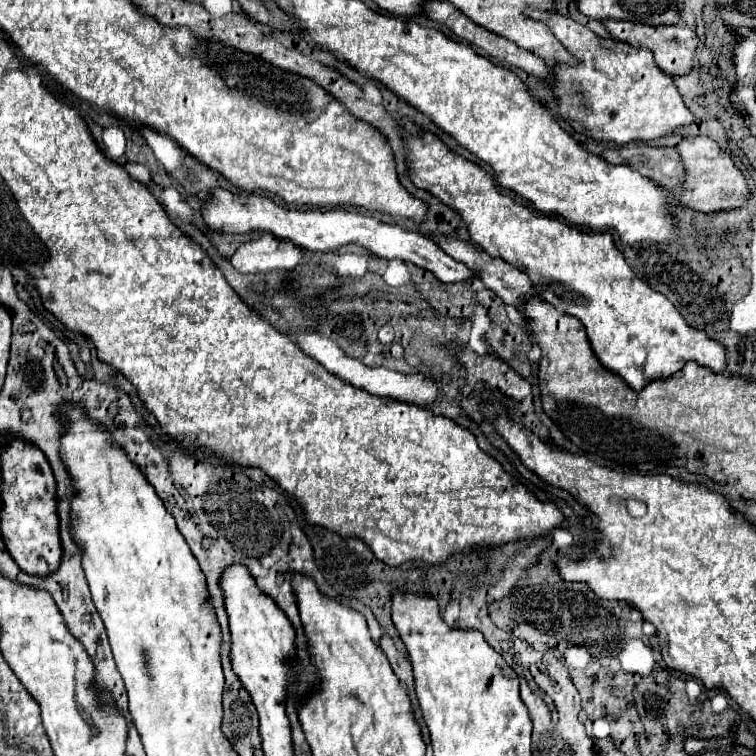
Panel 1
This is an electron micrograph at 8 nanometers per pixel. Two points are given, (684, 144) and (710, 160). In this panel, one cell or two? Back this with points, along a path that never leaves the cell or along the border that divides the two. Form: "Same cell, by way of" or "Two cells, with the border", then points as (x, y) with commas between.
Same cell, by way of (692, 162)

